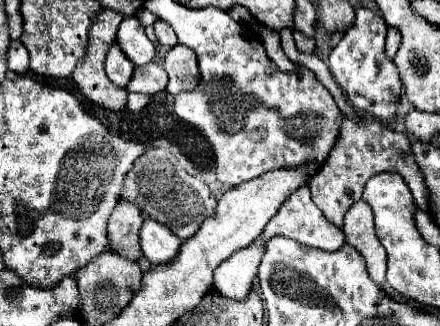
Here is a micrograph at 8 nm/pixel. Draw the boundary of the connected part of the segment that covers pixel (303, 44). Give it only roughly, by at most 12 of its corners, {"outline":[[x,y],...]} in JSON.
{"outline":[[294,30],[294,42],[300,52],[314,52],[314,40]]}

